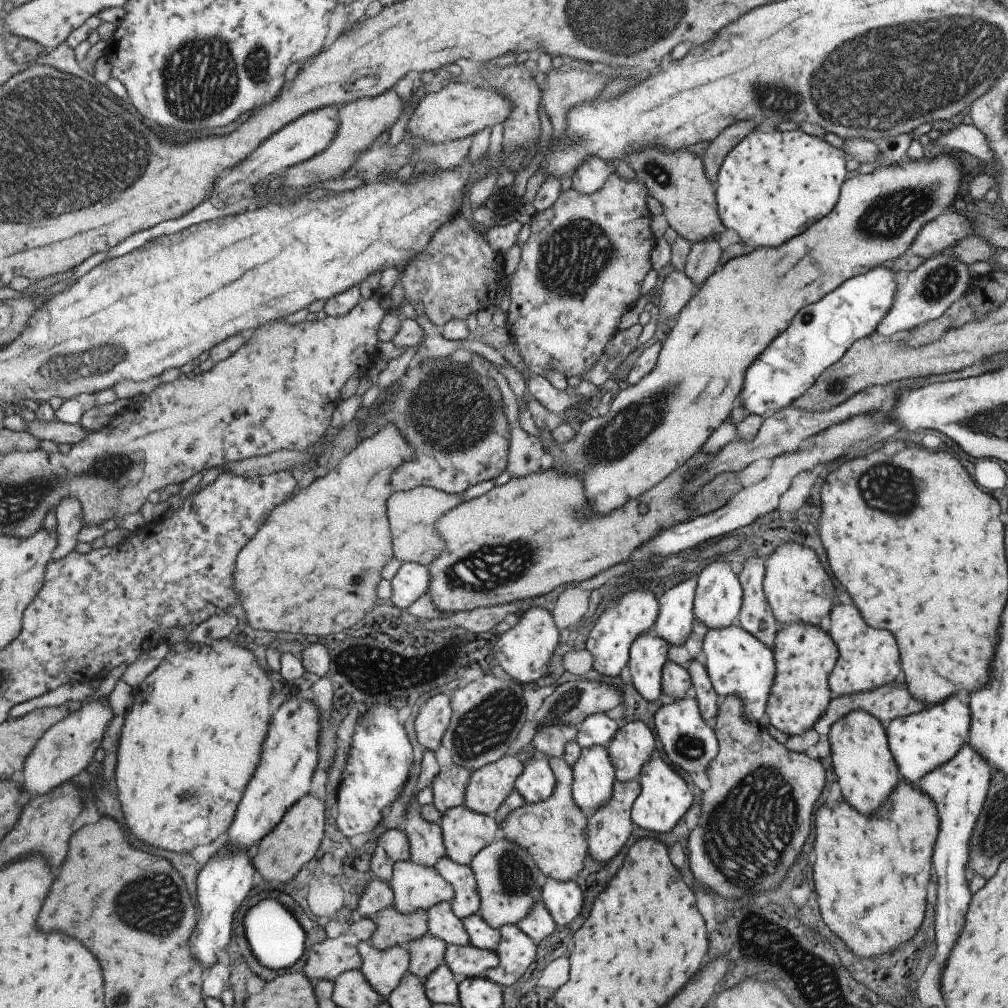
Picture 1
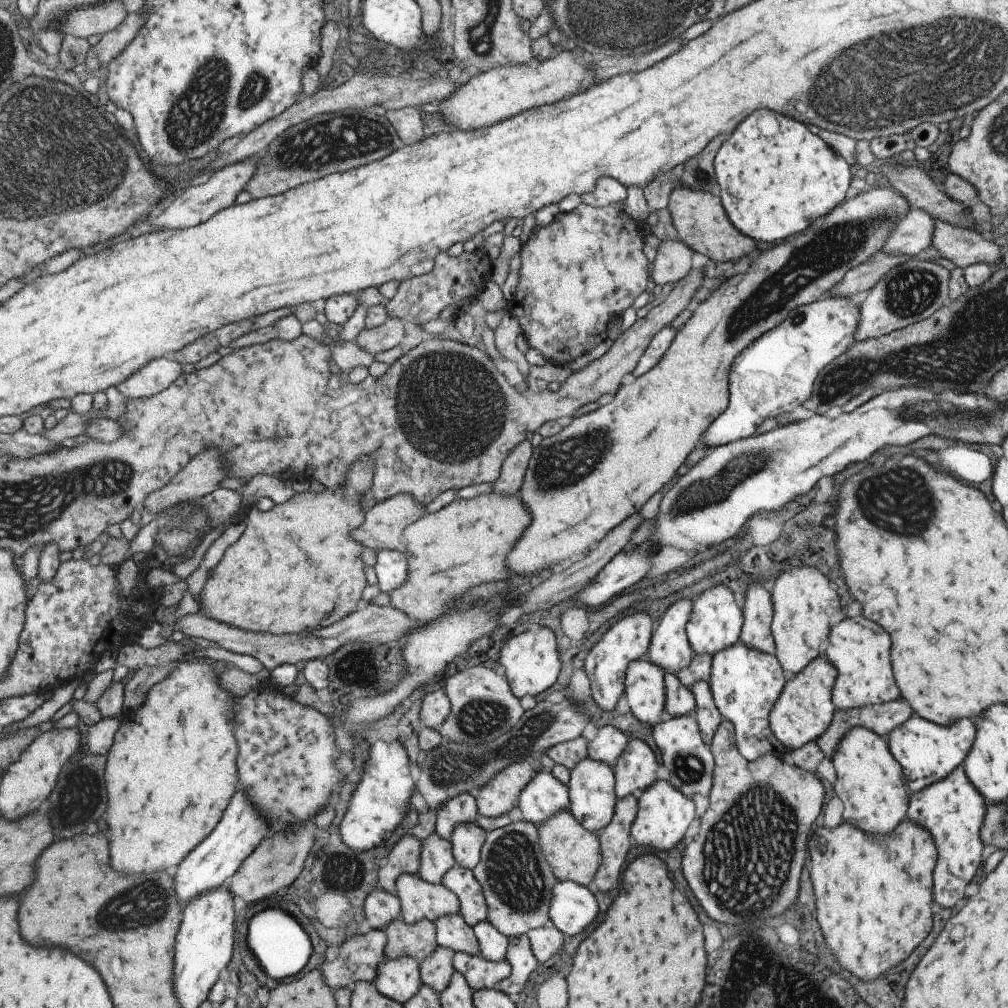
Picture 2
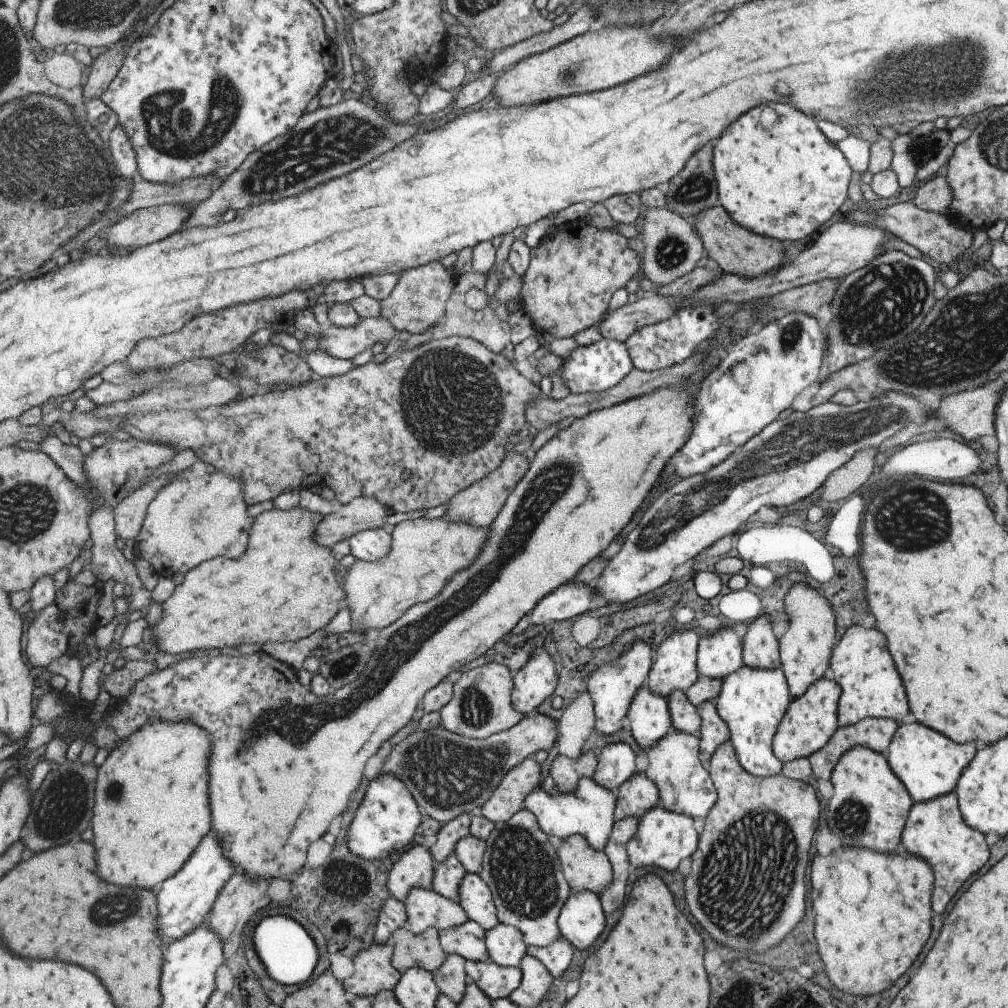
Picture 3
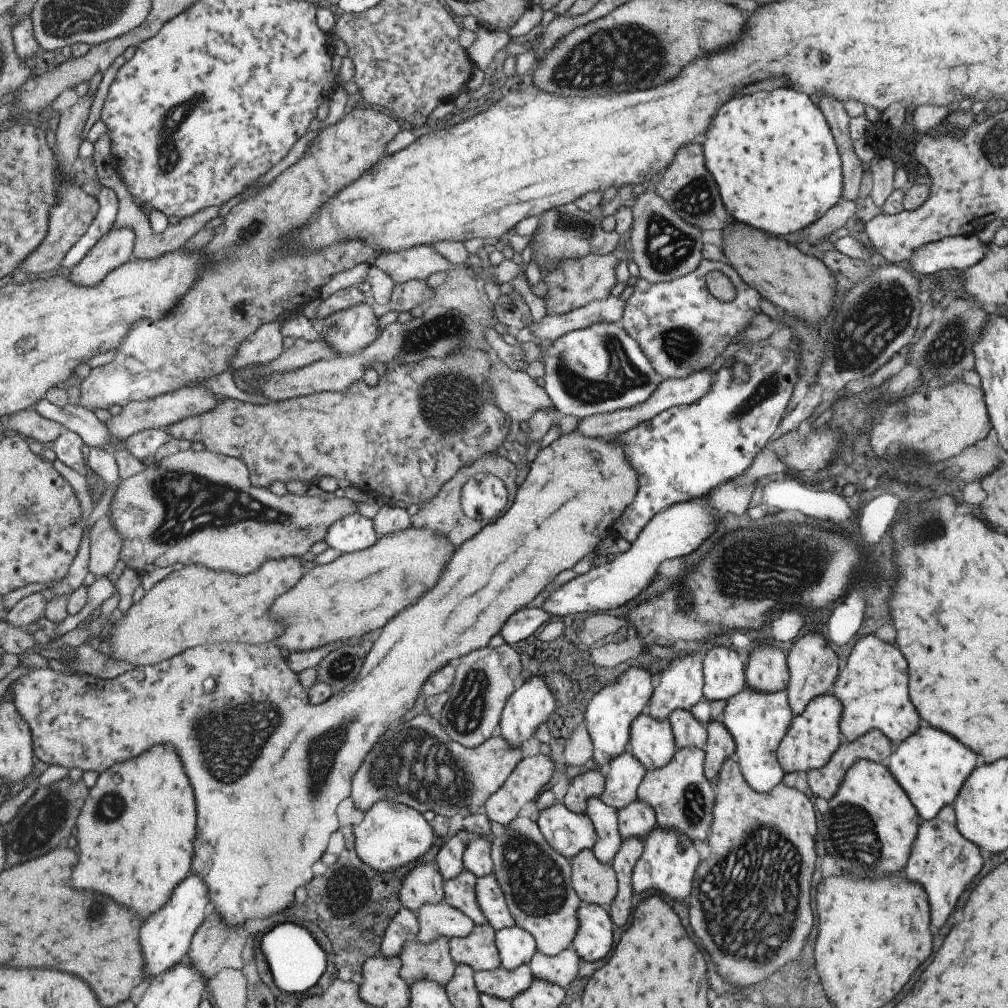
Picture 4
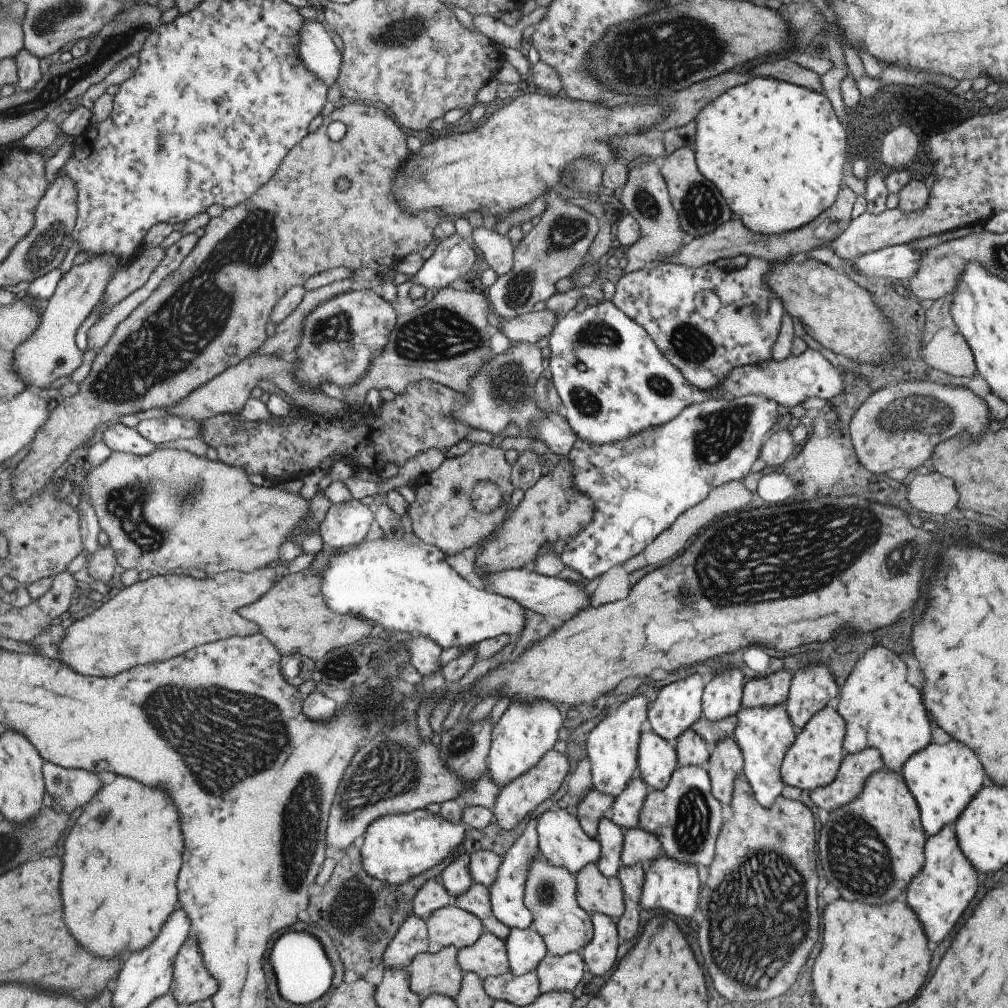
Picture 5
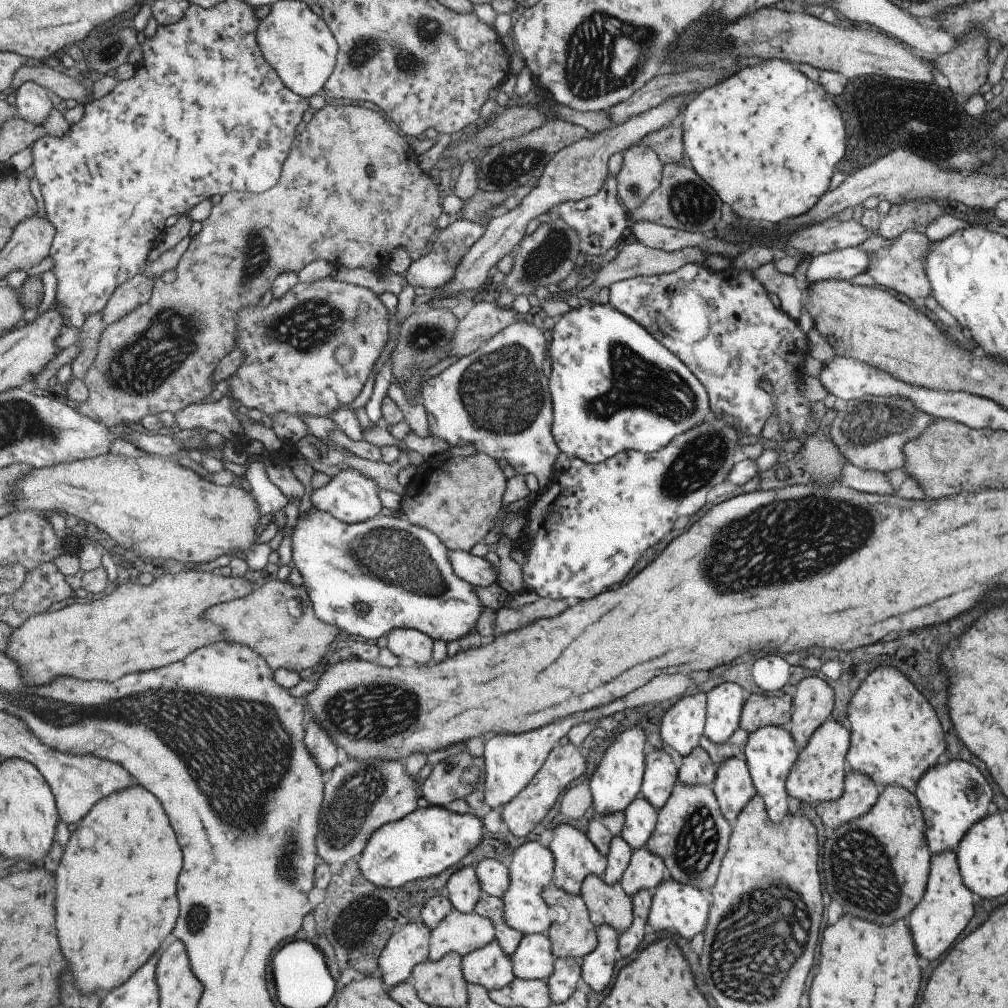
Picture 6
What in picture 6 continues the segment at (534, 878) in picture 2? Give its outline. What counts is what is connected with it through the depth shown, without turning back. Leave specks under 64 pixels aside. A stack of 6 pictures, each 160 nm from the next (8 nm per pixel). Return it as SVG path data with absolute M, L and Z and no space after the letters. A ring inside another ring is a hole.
M551 882L542 890L542 899L548 908L557 905L567 912L563 922L556 924L553 921L545 932L545 936L549 939L551 954L556 959L563 957L581 959L589 954L596 945L596 928L589 920L587 909L580 895L571 894Z

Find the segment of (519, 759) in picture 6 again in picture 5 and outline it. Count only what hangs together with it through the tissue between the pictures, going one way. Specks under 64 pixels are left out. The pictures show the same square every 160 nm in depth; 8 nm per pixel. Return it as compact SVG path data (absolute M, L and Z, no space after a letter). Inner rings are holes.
M545 700L509 703L490 732L486 764L489 779L501 788L505 783L528 771L545 751L552 748L557 739L557 730L562 726L562 720L557 708Z

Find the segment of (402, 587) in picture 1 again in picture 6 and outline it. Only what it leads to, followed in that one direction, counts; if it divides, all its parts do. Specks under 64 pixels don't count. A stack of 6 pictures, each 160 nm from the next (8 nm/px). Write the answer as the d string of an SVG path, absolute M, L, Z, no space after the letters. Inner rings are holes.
M262 460L250 463L244 476L249 484L249 494L257 504L259 519L285 506L287 499L266 477ZM349 467L329 477L330 480L325 486L311 492L309 502L311 502L313 508L323 510L323 512L331 514L335 520L345 522L345 524L363 522L363 520L374 518L380 514L382 506L377 497L377 491L379 492L380 489L373 480L363 476L359 470L353 470L353 468Z

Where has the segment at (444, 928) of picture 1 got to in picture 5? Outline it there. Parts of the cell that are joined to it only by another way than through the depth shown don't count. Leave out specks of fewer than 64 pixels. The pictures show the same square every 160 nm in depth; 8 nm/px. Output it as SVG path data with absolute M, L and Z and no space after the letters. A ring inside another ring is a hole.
M484 931L473 944L456 949L456 963L462 972L473 972L482 981L508 971L504 942Z

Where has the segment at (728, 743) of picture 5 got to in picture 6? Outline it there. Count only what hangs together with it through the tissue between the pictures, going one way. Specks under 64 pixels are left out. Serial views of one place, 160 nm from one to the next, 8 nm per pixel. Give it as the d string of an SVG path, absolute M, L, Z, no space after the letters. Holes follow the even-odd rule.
M729 757L718 764L711 788L718 809L731 824L734 824L733 820L741 808L756 793L746 762L739 757Z

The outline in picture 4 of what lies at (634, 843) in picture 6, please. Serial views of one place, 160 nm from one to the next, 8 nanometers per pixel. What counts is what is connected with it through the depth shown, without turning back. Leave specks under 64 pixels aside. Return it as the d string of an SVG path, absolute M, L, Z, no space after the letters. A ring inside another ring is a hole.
M621 753L602 770L604 785L598 796L615 810L636 798L636 788L645 774L644 766L631 754Z

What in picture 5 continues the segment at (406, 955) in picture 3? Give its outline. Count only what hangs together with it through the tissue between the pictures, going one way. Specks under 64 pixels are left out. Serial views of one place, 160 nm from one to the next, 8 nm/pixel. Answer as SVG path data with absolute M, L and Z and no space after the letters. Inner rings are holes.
M446 946L434 953L416 954L405 969L409 988L420 999L433 993L453 999L463 973L457 966L454 946Z

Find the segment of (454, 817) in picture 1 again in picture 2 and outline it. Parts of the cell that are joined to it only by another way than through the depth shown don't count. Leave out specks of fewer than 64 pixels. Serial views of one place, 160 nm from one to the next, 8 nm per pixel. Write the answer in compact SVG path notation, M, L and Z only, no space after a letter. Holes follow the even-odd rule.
M475 820L453 827L448 841L451 843L452 857L461 867L472 869L480 859L480 848L486 832Z

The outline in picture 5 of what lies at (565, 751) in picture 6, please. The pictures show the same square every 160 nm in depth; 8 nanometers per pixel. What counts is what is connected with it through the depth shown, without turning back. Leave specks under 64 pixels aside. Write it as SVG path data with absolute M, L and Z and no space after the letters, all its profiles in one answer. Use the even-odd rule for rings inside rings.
M552 748L545 751L528 771L505 783L500 788L491 808L494 816L493 822L504 831L513 828L519 821L522 821L523 817L529 816L529 812L535 806L544 801L549 795L552 795L561 786L563 778L567 778L569 775L567 770L569 770L569 766L565 755Z

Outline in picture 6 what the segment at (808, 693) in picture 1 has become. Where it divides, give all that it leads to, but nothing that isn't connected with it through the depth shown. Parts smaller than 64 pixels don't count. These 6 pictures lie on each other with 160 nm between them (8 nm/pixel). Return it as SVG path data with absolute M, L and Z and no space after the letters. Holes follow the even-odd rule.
M830 716L822 722L811 736L807 744L799 749L789 772L784 787L791 798L797 798L814 806L816 802L837 798L842 793L844 774L847 771L845 753L849 748L849 731L841 722Z

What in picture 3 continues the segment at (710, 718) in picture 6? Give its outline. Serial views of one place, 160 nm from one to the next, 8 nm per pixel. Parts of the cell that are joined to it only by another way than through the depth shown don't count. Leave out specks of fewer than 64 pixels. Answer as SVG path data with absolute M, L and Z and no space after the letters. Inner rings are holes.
M730 623L709 636L698 637L696 669L699 675L724 679L742 665L742 641Z

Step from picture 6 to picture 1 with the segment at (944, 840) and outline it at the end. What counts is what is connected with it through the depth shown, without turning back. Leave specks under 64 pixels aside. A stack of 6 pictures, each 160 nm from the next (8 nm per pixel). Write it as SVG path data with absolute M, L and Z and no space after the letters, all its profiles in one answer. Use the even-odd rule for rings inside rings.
M949 696L949 698L942 700L941 703L929 705L929 708L913 713L911 716L907 715L890 720L884 727L885 736L890 755L893 757L897 770L905 778L903 781L916 786L913 782L918 782L925 773L951 760L959 748L961 748L961 745L967 743L969 723L969 710L957 696Z

